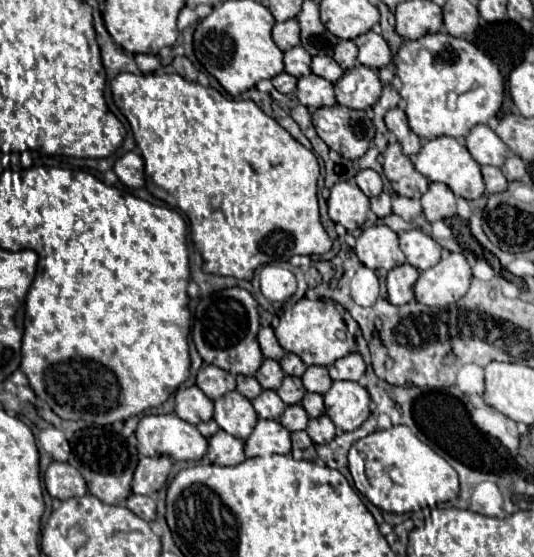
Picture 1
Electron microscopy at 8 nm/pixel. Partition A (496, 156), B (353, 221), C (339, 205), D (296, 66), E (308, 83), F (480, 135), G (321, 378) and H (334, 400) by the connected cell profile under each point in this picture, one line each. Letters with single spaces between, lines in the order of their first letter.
A F
B C
D
E
G
H

